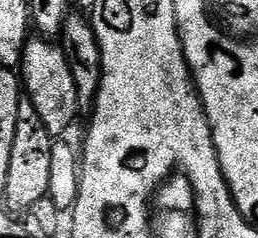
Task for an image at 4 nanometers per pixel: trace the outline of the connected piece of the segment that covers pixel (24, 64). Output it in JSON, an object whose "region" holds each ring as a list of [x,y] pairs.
{"region":[[[30,37],[25,44],[24,58],[21,59],[19,72],[27,98],[38,111],[39,118],[47,127],[47,132],[55,138],[64,137],[61,135],[70,128],[81,112],[78,106],[78,91],[64,49],[44,37]]]}

